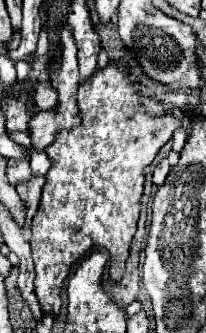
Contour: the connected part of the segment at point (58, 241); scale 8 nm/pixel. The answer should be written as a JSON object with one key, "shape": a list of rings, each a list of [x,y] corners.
{"shape":[[[109,62],[105,68],[99,68],[91,78],[87,78],[85,82],[81,82],[81,84],[79,84],[79,96],[77,96],[77,98],[79,98],[79,110],[81,110],[81,118],[83,118],[81,126],[59,132],[59,134],[55,136],[55,142],[53,142],[49,148],[45,148],[45,152],[47,152],[47,156],[49,156],[49,160],[51,160],[51,168],[49,168],[49,172],[47,172],[47,182],[45,182],[45,186],[43,186],[43,196],[41,196],[39,210],[37,210],[37,214],[35,214],[33,222],[31,222],[31,240],[29,240],[29,244],[31,244],[31,256],[33,256],[33,264],[35,264],[35,274],[37,274],[37,276],[35,276],[35,294],[37,294],[37,300],[39,300],[41,308],[43,308],[43,312],[45,312],[45,314],[53,314],[53,316],[57,316],[59,310],[61,310],[62,300],[59,294],[61,294],[62,291],[63,280],[67,278],[71,264],[75,264],[85,252],[95,250],[95,248],[105,248],[105,250],[109,250],[109,254],[111,254],[111,260],[109,260],[109,278],[111,278],[113,282],[119,282],[119,280],[123,278],[125,260],[127,260],[127,256],[129,256],[129,246],[131,246],[131,240],[133,240],[133,236],[135,236],[135,226],[137,226],[137,218],[139,218],[139,204],[141,204],[141,196],[143,196],[145,168],[147,168],[147,164],[153,162],[153,158],[157,156],[157,152],[161,150],[161,146],[163,146],[163,144],[173,136],[173,132],[179,128],[181,116],[183,116],[183,112],[181,112],[179,108],[165,110],[157,100],[139,94],[139,92],[133,88],[133,82],[129,80],[129,72],[127,72],[127,70],[121,70],[119,64],[115,64],[115,62]]]}

